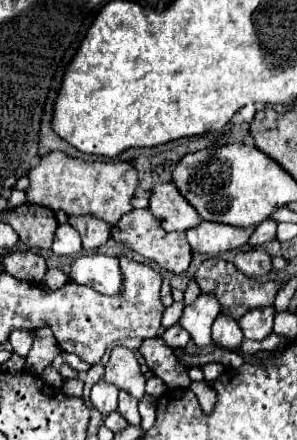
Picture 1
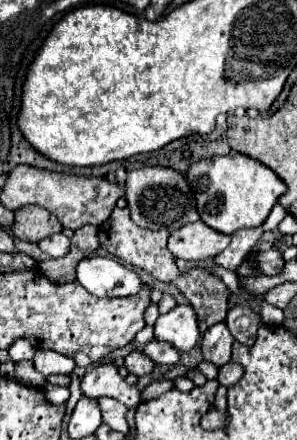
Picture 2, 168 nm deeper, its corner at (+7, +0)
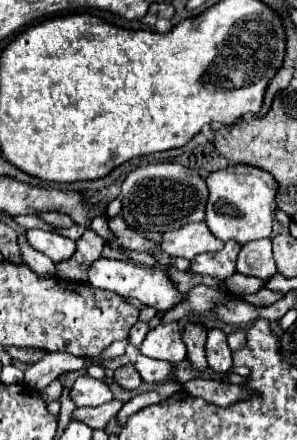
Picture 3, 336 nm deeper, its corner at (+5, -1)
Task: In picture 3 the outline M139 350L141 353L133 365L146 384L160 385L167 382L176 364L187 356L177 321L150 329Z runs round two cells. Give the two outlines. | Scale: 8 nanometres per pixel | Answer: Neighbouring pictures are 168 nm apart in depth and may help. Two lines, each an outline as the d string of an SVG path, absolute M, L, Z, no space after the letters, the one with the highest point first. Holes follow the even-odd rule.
M177 321L150 329L139 350L143 356L169 362L172 367L181 363L187 356Z
M141 353L133 365L142 382L146 382L146 384L160 385L167 382L167 379L171 378L174 369L169 362L147 358Z

